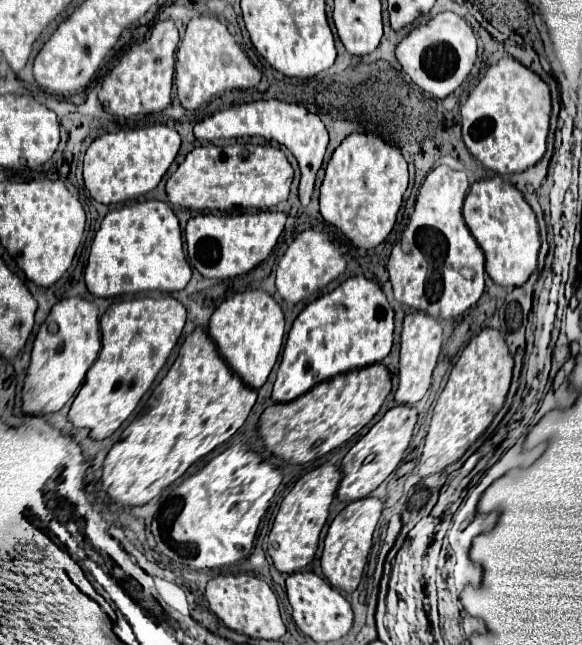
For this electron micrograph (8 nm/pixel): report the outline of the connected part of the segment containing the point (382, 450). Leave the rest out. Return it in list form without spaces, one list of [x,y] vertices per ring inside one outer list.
[[[396,405],[388,409],[380,417],[380,421],[346,453],[346,457],[342,459],[342,481],[336,491],[336,497],[340,501],[350,503],[350,501],[368,497],[398,467],[410,443],[416,419],[418,419],[418,413],[412,405]]]

